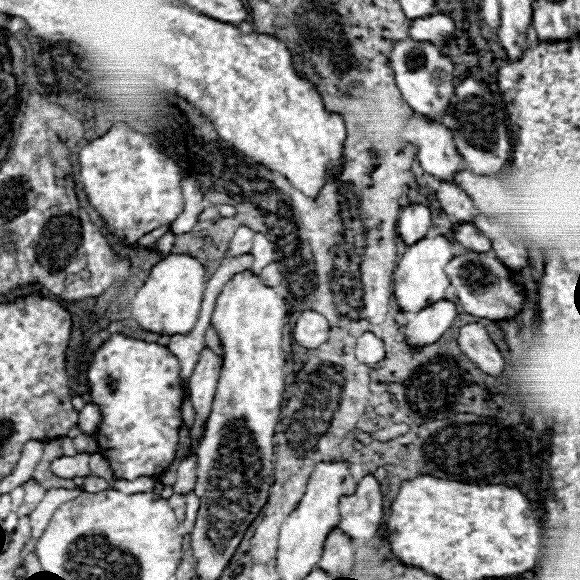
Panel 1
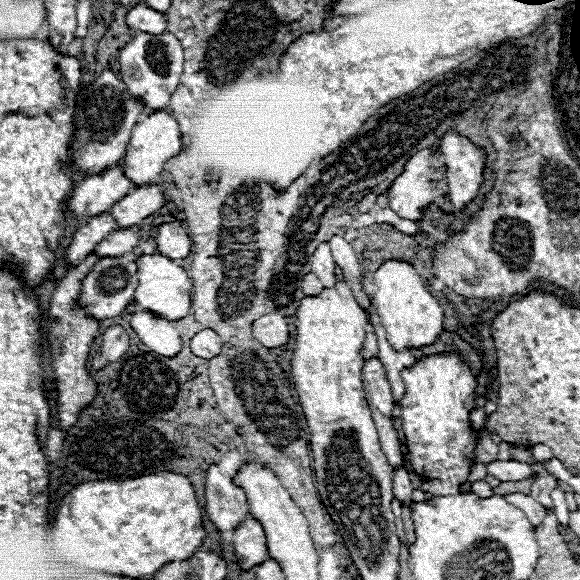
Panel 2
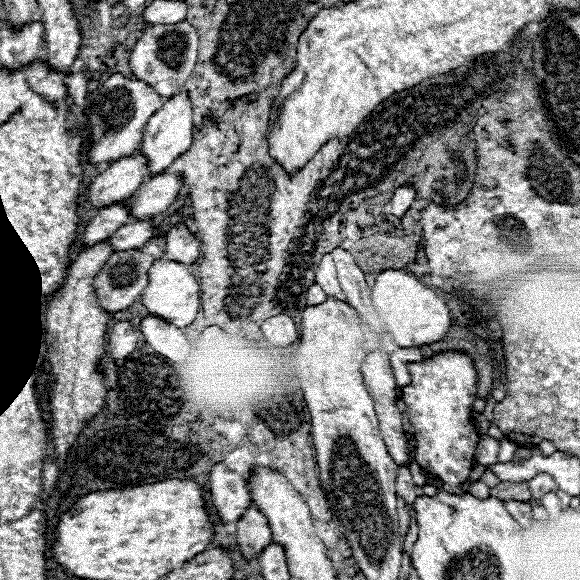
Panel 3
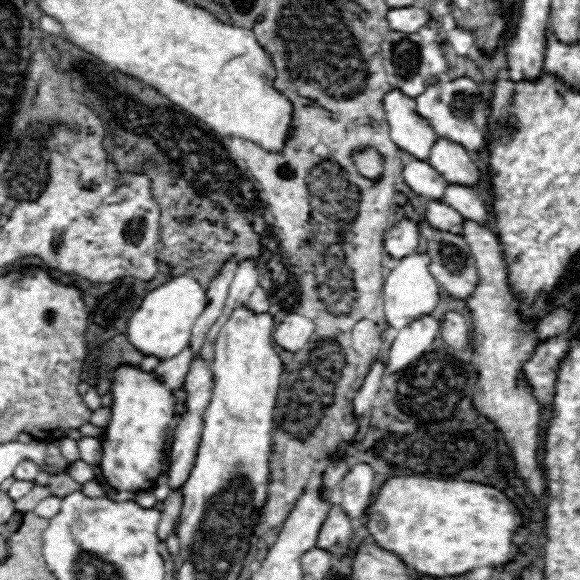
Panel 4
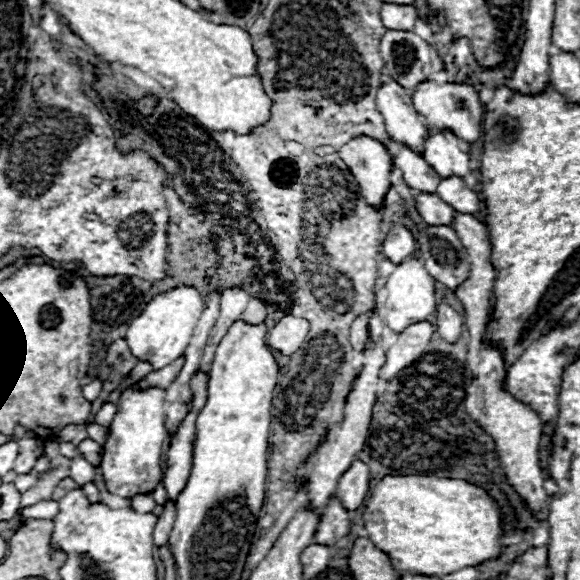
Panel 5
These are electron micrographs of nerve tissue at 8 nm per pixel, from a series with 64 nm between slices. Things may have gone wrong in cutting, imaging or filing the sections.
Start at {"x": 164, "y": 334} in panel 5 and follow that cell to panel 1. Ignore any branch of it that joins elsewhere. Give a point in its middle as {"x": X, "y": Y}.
{"x": 170, "y": 302}

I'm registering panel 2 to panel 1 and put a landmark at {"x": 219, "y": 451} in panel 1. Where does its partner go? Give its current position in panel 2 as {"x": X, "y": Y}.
{"x": 365, "y": 452}

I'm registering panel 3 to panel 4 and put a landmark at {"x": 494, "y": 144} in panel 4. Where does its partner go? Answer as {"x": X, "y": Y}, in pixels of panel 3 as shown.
{"x": 86, "y": 149}

